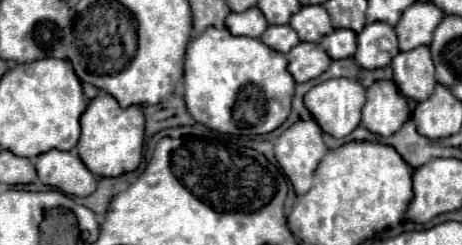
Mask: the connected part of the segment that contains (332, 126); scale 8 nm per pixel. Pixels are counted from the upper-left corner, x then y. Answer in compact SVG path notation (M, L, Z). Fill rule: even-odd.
M349 78L325 80L325 82L317 84L317 86L313 86L305 94L307 110L313 114L313 118L321 126L321 130L329 132L335 138L343 138L343 136L351 134L357 128L357 124L361 120L363 102L365 102L365 86L359 84L357 80L349 80Z

